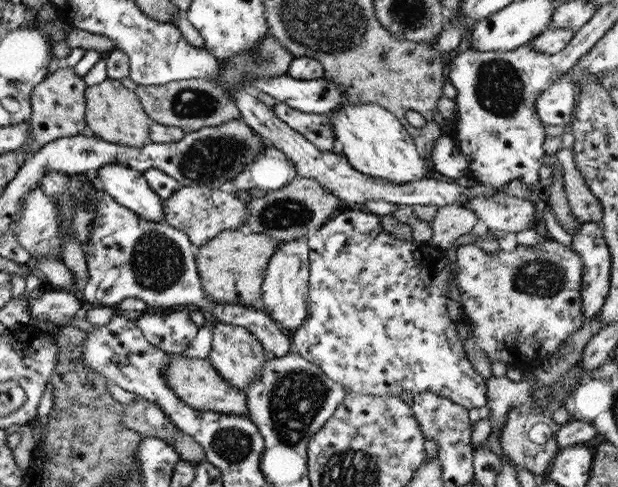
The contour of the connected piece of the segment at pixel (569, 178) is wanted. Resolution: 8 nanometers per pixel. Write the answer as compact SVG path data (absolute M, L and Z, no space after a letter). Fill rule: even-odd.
M561 148L554 154L562 169L563 193L572 216L580 223L599 223L602 217L600 202L588 190L585 181L574 162L574 153L569 148Z

